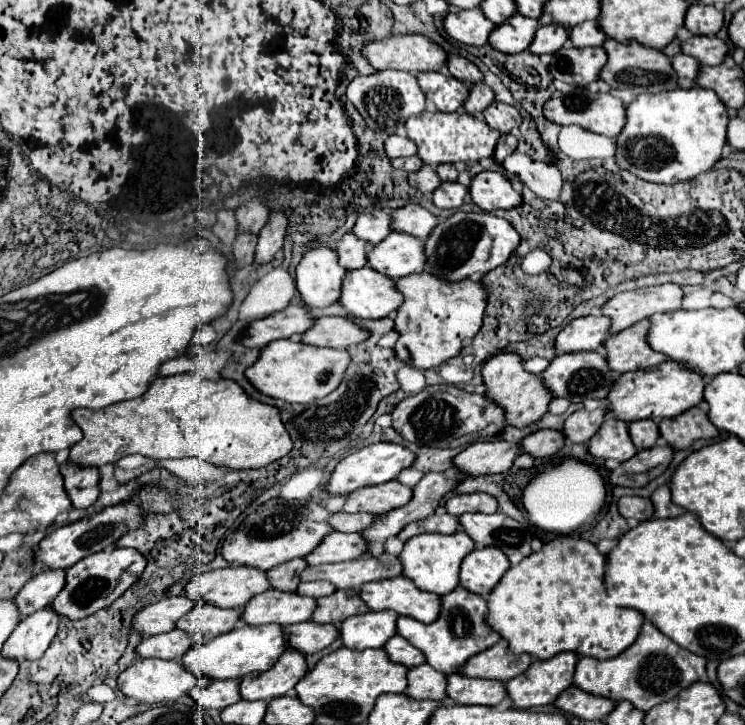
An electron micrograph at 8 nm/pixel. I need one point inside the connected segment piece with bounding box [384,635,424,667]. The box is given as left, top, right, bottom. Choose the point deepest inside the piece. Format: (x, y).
(399, 649)

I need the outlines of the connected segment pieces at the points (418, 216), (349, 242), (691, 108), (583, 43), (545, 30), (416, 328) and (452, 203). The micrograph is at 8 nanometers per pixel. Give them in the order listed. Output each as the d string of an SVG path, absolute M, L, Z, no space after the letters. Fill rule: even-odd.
M408 203L400 209L392 209L390 215L394 215L396 233L408 233L418 239L428 237L434 225L438 223L438 219L430 211L422 209L418 203Z
M346 233L340 243L338 243L338 263L342 263L342 267L346 269L360 269L366 265L366 253L368 253L368 245L362 243L360 239L356 239L352 233Z
M692 87L638 95L626 105L626 127L616 137L616 163L652 183L680 183L708 171L722 159L728 113L714 91Z
M582 21L570 29L570 43L574 47L598 47L604 41L606 35L596 21Z
M540 25L528 51L534 55L556 53L568 39L568 31L562 25Z
M418 273L398 279L396 289L402 293L404 301L394 319L394 329L400 335L394 345L394 353L406 365L414 365L418 369L436 369L448 359L460 355L464 341L472 339L482 327L486 291L480 283L470 279L460 283L444 283L434 275Z
M442 183L438 191L434 191L434 205L440 209L458 209L464 203L468 189L460 183Z

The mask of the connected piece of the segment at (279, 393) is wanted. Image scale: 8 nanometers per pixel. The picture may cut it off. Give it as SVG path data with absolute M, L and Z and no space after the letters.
M282 339L260 349L260 357L246 369L246 377L262 395L272 399L282 399L286 403L314 403L340 385L348 363L350 357L346 349L322 349L296 343L292 339Z

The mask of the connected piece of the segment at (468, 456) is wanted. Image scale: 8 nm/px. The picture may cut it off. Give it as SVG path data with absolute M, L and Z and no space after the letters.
M478 441L454 457L454 465L464 475L494 475L510 471L524 451L510 441Z

